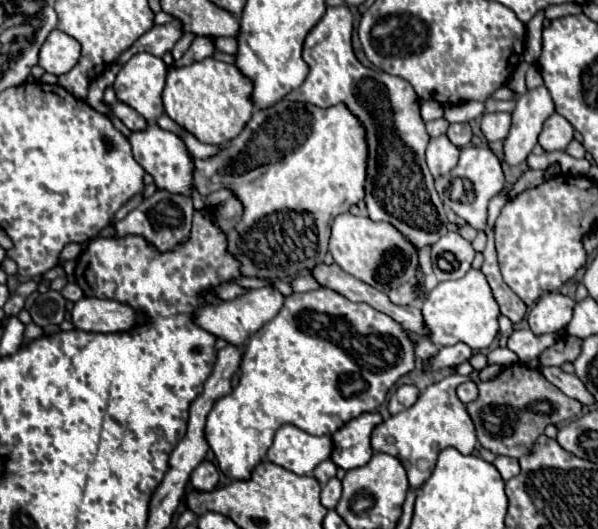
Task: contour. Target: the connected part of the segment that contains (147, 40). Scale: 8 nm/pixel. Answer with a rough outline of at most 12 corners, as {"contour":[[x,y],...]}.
{"contour":[[179,20],[153,26],[117,58],[125,64],[137,52],[163,56],[181,38]]}

